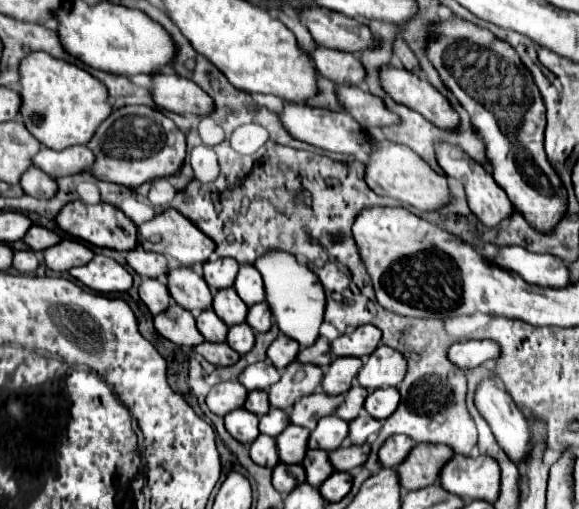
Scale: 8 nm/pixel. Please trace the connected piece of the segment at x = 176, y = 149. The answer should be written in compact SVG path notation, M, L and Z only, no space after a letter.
M123 106L97 128L95 136L87 144L95 152L95 164L91 172L99 180L137 188L147 180L165 178L183 166L185 160L185 134L169 120L161 110L151 106Z

